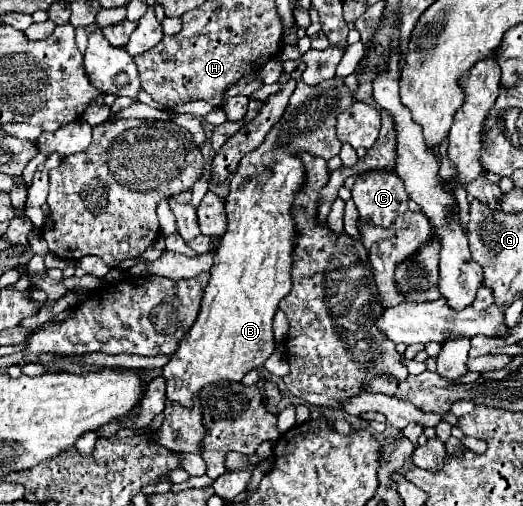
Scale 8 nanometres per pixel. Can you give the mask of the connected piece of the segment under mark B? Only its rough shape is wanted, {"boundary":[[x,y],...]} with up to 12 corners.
{"boundary":[[343,80],[299,82],[241,158],[201,312],[163,368],[167,398],[273,354],[291,290],[293,152],[341,150]]}

